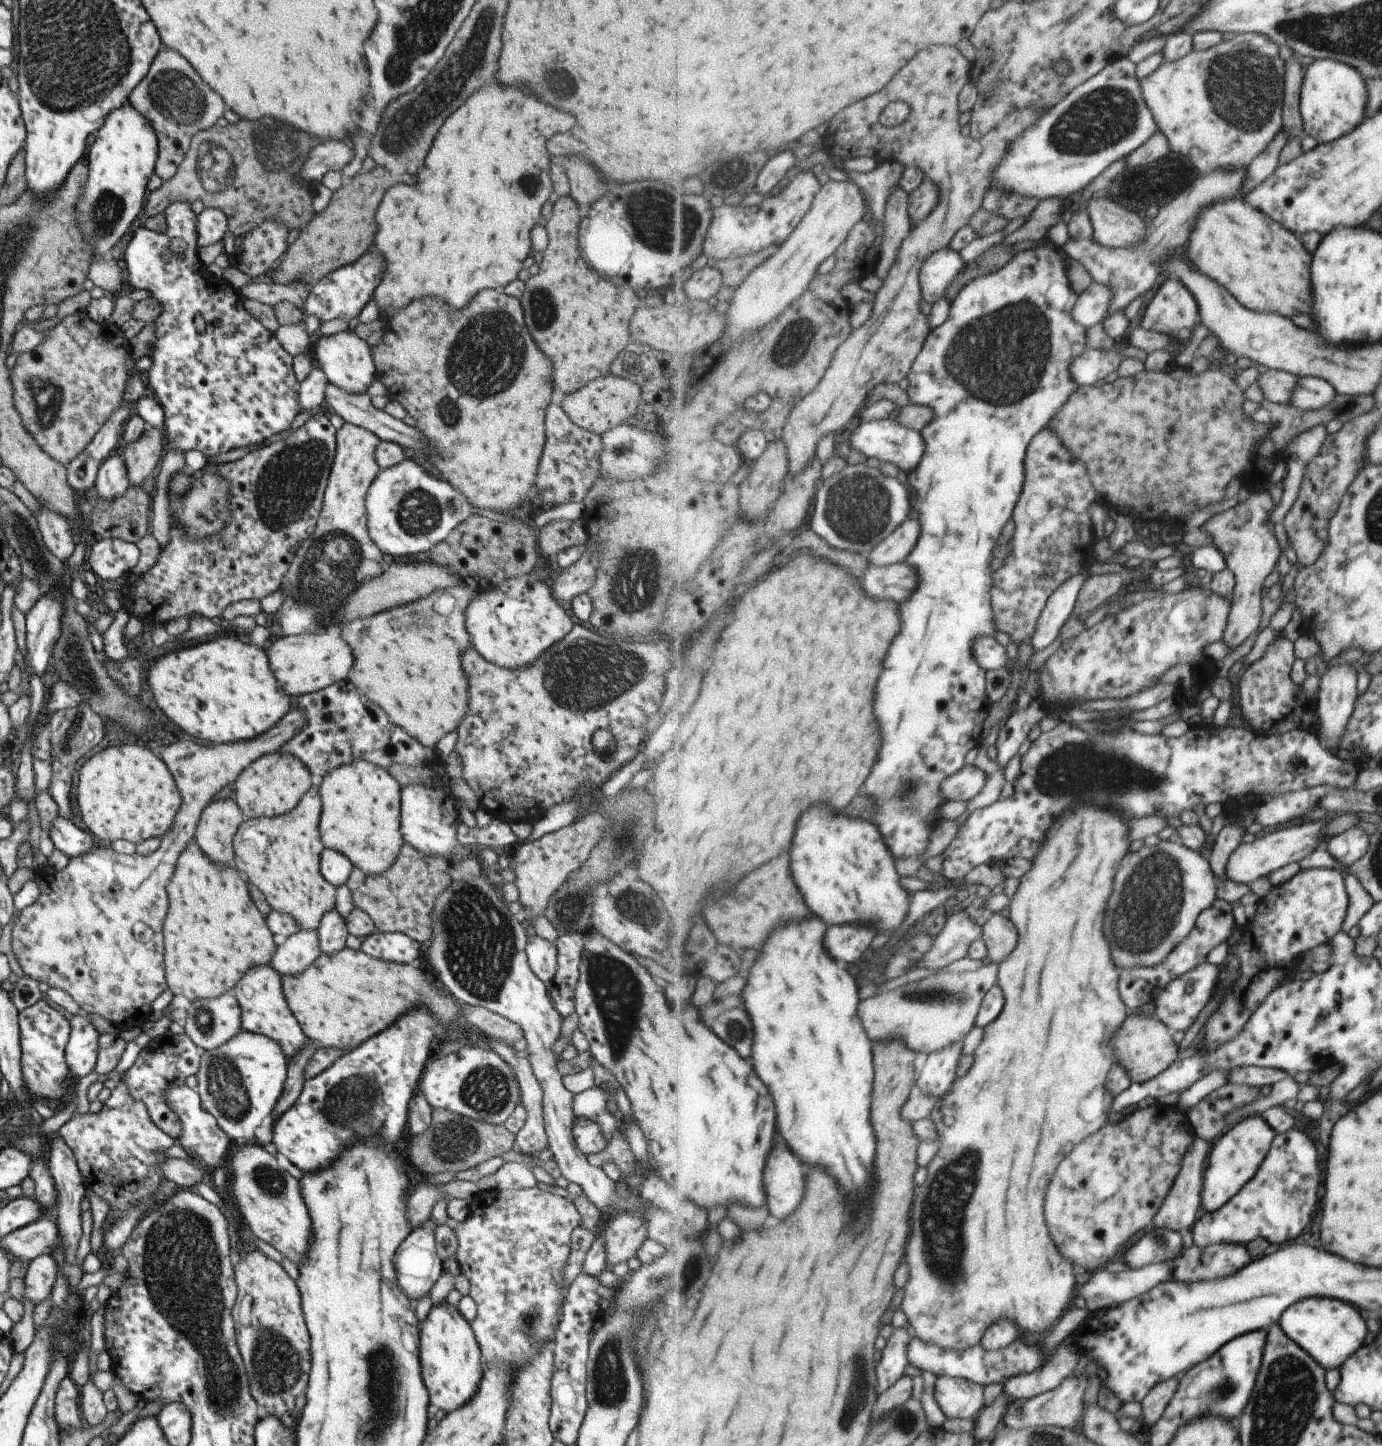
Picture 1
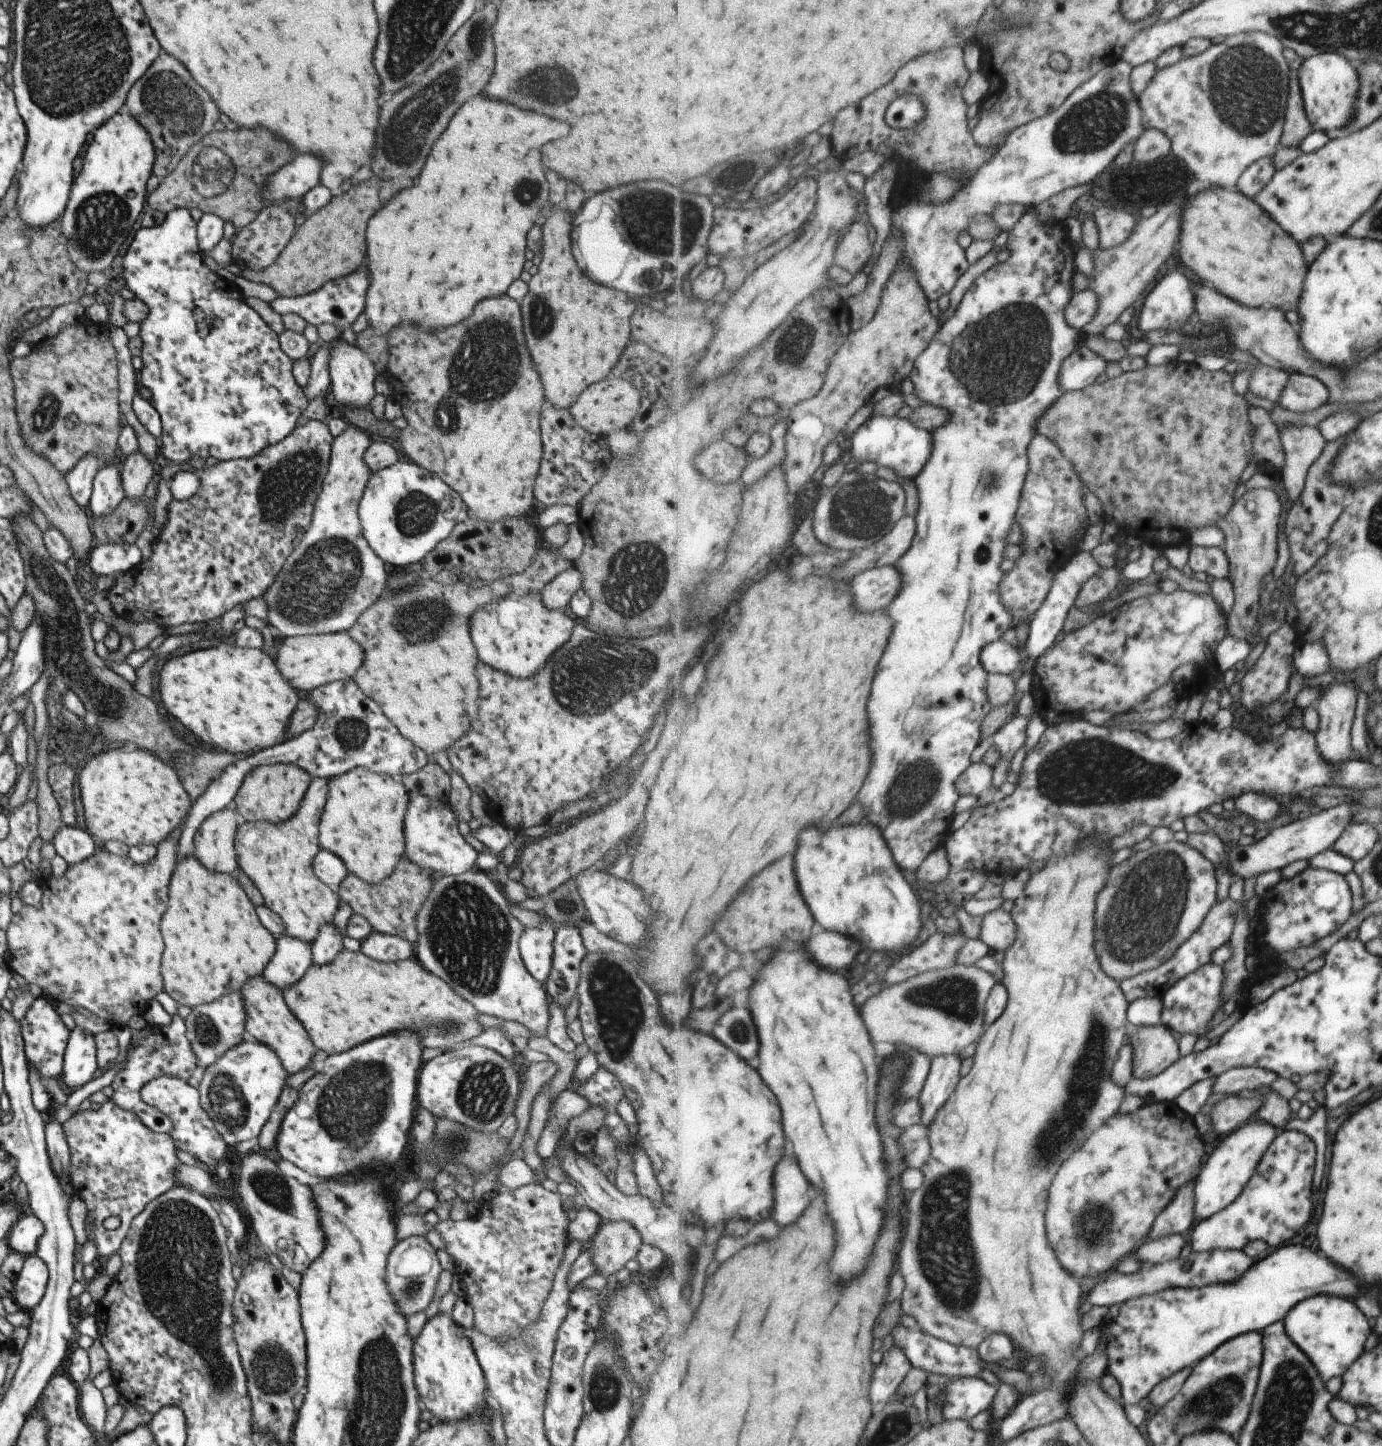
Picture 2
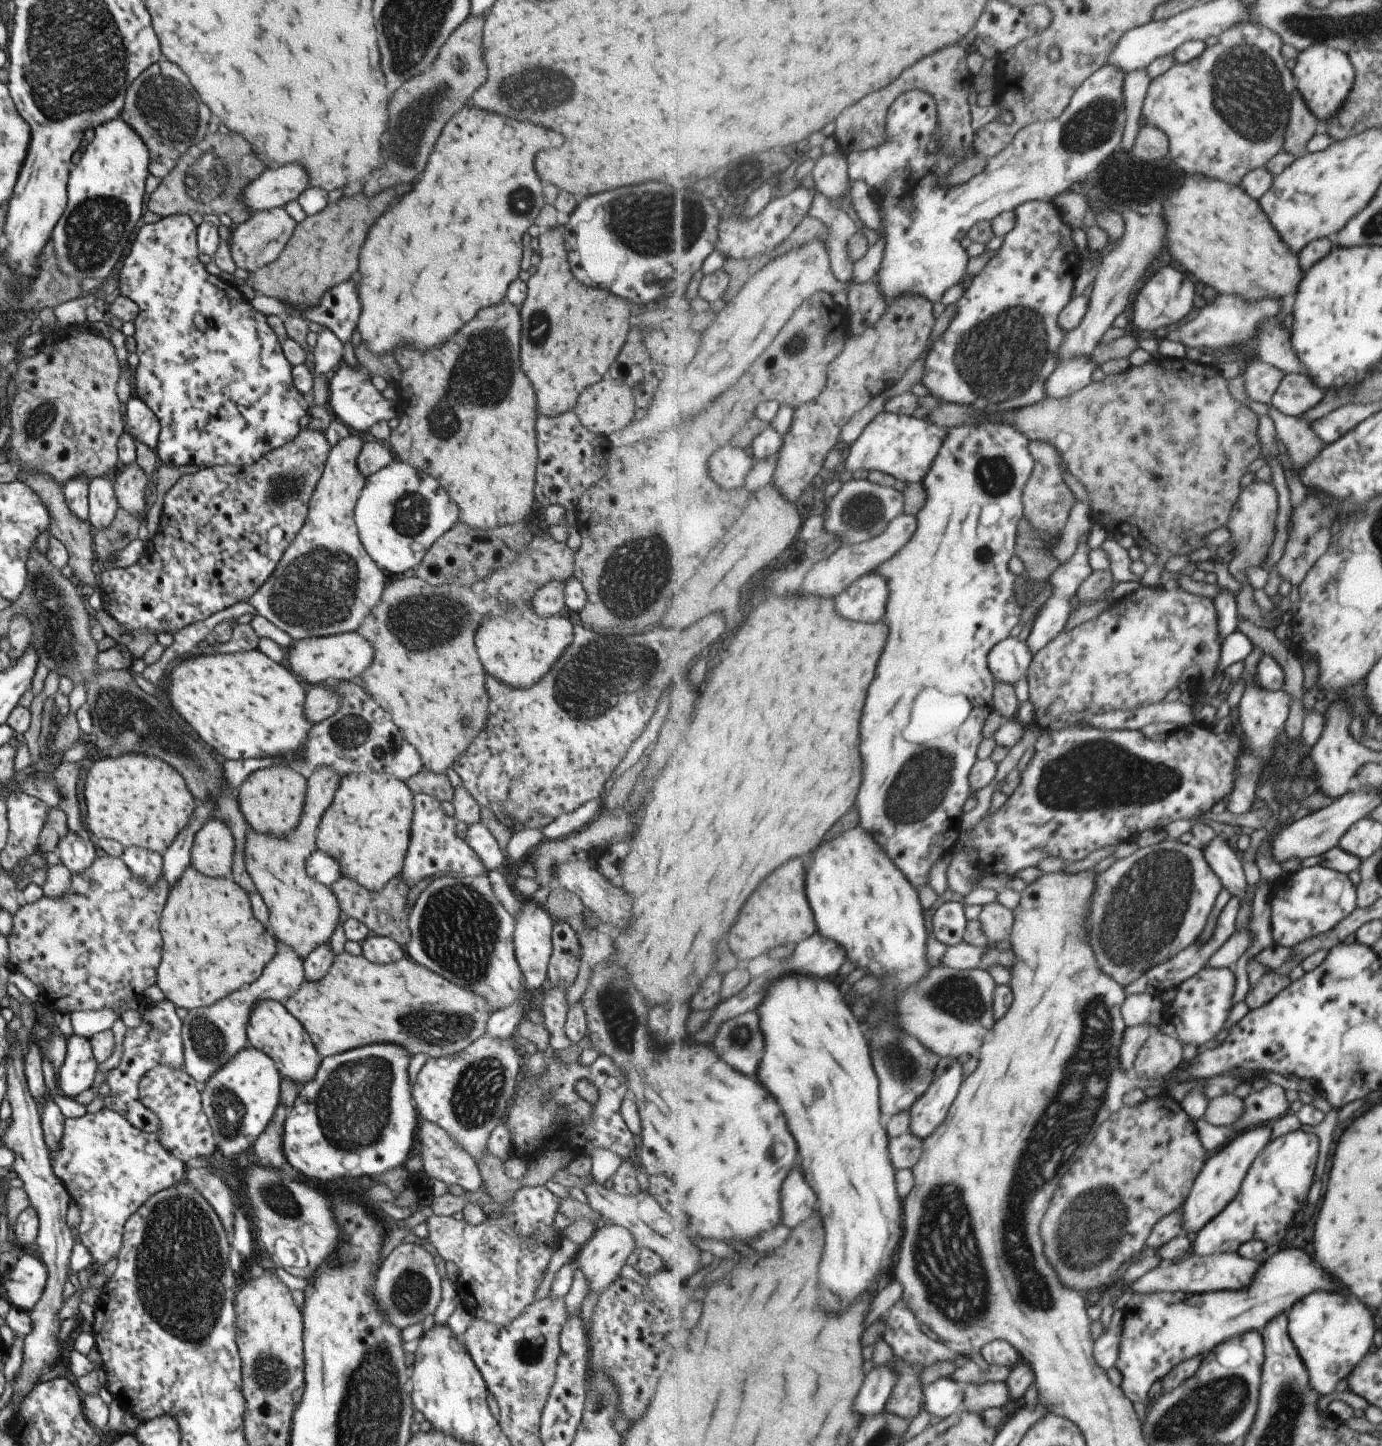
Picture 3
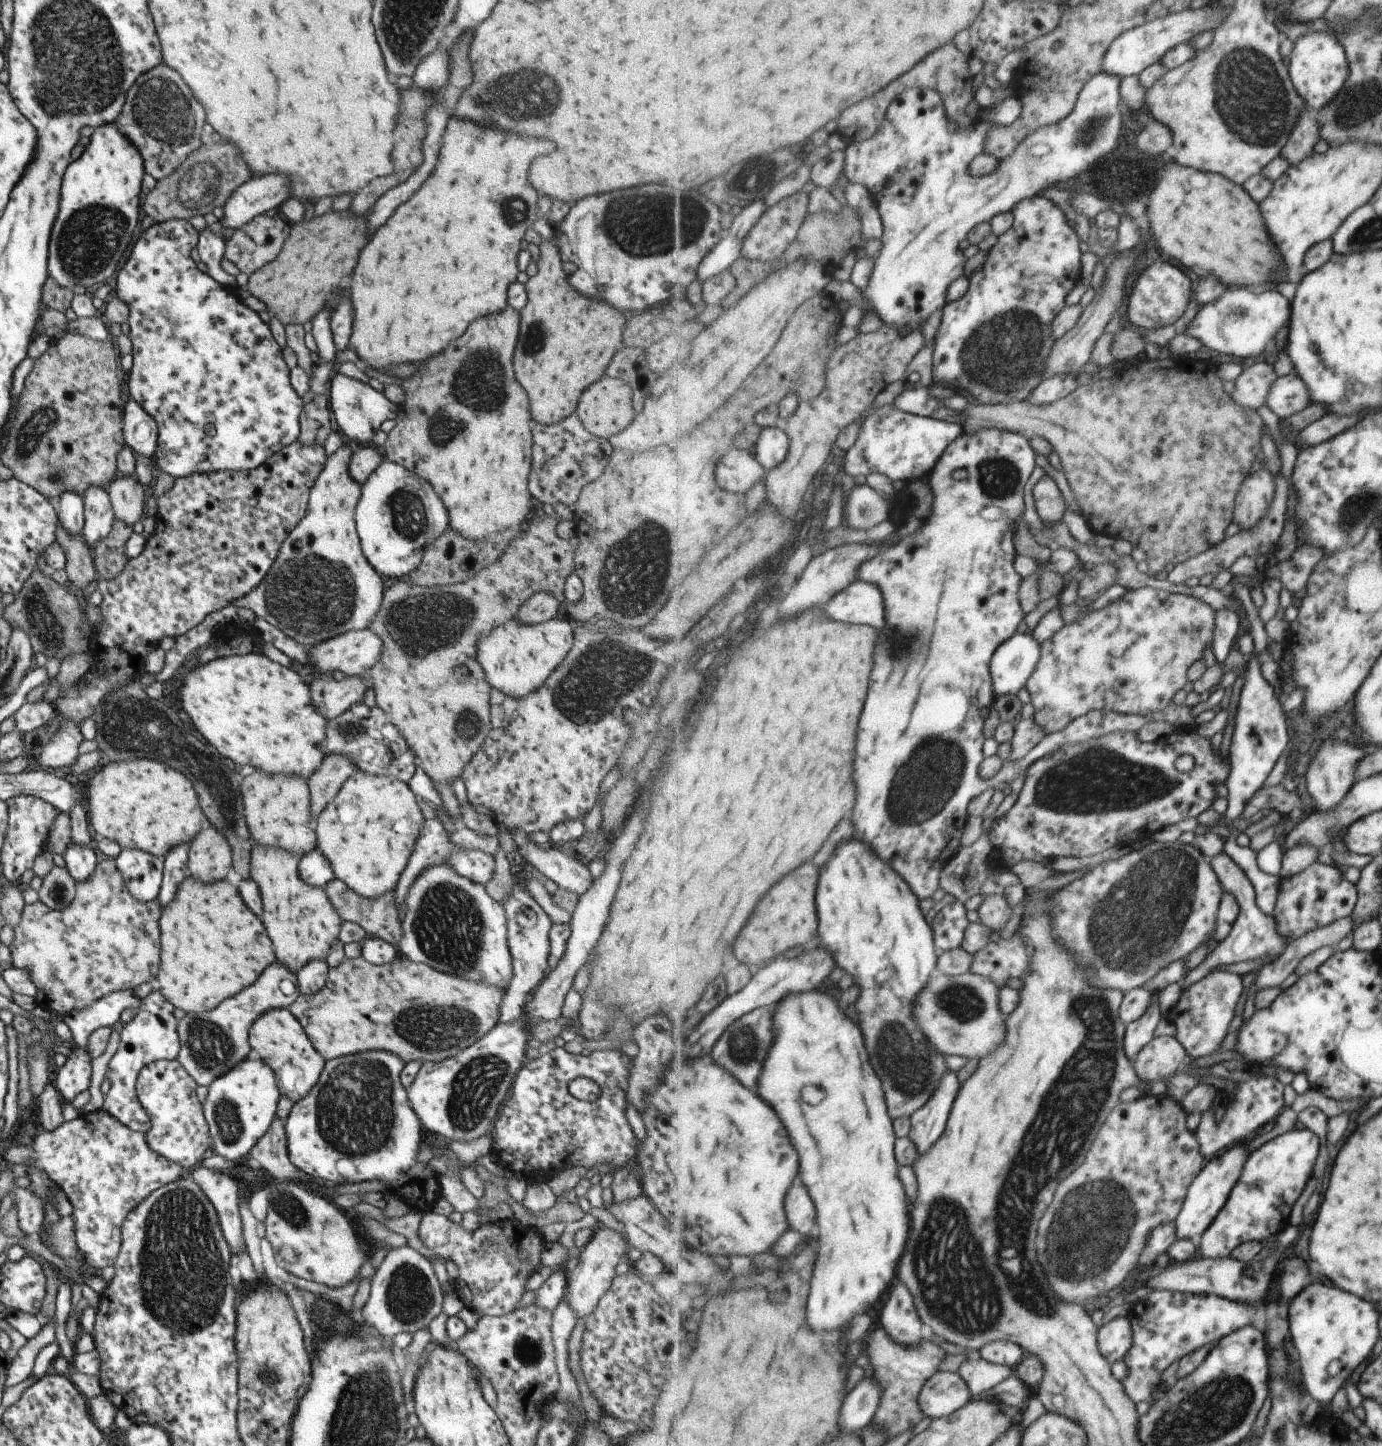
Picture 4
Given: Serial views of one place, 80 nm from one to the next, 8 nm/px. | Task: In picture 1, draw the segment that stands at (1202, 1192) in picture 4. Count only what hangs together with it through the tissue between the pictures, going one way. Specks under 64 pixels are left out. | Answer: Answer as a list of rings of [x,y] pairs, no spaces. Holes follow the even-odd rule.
[[[1261,1114],[1251,1115],[1228,1128],[1221,1140],[1212,1147],[1207,1160],[1203,1191],[1203,1212],[1217,1212],[1223,1208],[1245,1184],[1255,1177],[1260,1166],[1272,1149],[1273,1140],[1277,1136],[1271,1123]]]

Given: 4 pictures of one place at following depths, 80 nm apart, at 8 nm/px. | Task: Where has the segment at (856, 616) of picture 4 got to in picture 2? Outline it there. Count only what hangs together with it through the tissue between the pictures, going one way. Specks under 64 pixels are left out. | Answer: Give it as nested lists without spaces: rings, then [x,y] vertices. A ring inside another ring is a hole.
[[[896,565],[875,567],[853,578],[856,607],[860,611],[875,612],[888,609],[901,592],[903,577]]]

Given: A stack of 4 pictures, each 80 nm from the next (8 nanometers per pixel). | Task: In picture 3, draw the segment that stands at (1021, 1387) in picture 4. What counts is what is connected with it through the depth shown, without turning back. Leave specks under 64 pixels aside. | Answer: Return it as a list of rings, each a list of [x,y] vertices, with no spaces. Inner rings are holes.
[[[1007,1382],[969,1383],[963,1388],[964,1410],[970,1413],[981,1413],[987,1408],[1003,1408],[1009,1400],[1012,1400],[1012,1392]]]

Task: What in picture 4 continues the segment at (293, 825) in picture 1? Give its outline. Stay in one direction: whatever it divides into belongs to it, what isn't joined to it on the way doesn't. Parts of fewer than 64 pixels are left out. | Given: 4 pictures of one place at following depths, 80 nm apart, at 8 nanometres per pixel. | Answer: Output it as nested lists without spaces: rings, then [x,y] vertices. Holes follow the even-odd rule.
[[[327,755],[314,772],[308,776],[309,814],[315,824],[315,818],[333,800],[337,790],[349,775],[359,771],[345,755]],[[252,846],[248,872],[257,884],[261,900],[261,918],[265,934],[271,940],[274,961],[296,974],[309,960],[325,960],[332,945],[338,940],[341,920],[329,904],[324,888],[302,882],[297,874],[301,857],[285,850]]]

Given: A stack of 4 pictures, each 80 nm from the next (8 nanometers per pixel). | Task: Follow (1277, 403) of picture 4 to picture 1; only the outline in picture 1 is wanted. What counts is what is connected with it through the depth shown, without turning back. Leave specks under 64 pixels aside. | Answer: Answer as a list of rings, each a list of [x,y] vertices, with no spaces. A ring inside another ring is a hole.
[[[1302,375],[1292,394],[1292,404],[1303,411],[1319,412],[1337,398],[1337,389],[1327,379]]]

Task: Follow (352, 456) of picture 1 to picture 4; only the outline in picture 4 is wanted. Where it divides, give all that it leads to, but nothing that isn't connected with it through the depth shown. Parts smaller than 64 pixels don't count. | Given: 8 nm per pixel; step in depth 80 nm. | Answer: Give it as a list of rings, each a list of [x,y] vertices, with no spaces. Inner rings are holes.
[[[342,444],[326,458],[309,491],[305,514],[281,543],[268,572],[251,592],[230,602],[237,608],[249,608],[255,617],[263,618],[304,647],[347,631],[365,629],[382,601],[384,589],[381,576],[363,556],[356,533],[354,508],[360,495],[360,486],[348,473],[352,452],[348,444]]]

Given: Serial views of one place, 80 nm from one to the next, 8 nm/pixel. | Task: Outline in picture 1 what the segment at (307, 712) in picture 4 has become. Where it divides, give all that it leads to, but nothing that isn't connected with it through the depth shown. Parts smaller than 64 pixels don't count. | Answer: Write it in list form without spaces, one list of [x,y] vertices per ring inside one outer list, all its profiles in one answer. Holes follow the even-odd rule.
[[[218,636],[207,642],[154,656],[145,666],[147,686],[157,708],[189,736],[213,742],[213,745],[255,738],[271,729],[289,710],[289,696],[280,689],[269,670],[264,648],[246,644],[235,637]]]

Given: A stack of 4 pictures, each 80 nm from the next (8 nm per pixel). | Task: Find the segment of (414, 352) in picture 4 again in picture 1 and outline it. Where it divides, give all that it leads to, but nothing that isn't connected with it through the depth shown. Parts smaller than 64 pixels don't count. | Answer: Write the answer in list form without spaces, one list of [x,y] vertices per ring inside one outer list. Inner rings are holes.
[[[495,78],[489,83],[489,86],[483,86],[483,88],[472,92],[455,112],[451,112],[442,122],[443,126],[439,128],[439,132],[433,138],[433,144],[431,144],[431,148],[425,156],[423,168],[417,172],[417,182],[413,186],[405,186],[405,184],[391,185],[384,192],[379,206],[376,208],[374,216],[376,232],[374,233],[374,244],[371,248],[377,248],[385,256],[385,262],[387,262],[387,270],[385,270],[385,274],[380,280],[381,284],[378,284],[372,292],[378,315],[381,308],[397,310],[397,308],[405,306],[409,300],[421,298],[421,296],[441,296],[451,308],[459,310],[469,302],[469,298],[475,292],[479,292],[483,288],[501,290],[504,284],[517,278],[518,272],[523,266],[523,259],[532,253],[529,232],[537,224],[539,212],[541,212],[545,200],[551,194],[551,182],[549,182],[549,174],[547,174],[547,170],[549,170],[549,152],[545,148],[545,140],[549,136],[553,136],[555,132],[559,132],[559,130],[571,128],[573,122],[575,122],[573,114],[561,112],[561,110],[537,100],[535,96],[531,96],[521,86],[513,86],[513,88],[511,86],[497,86]]]

